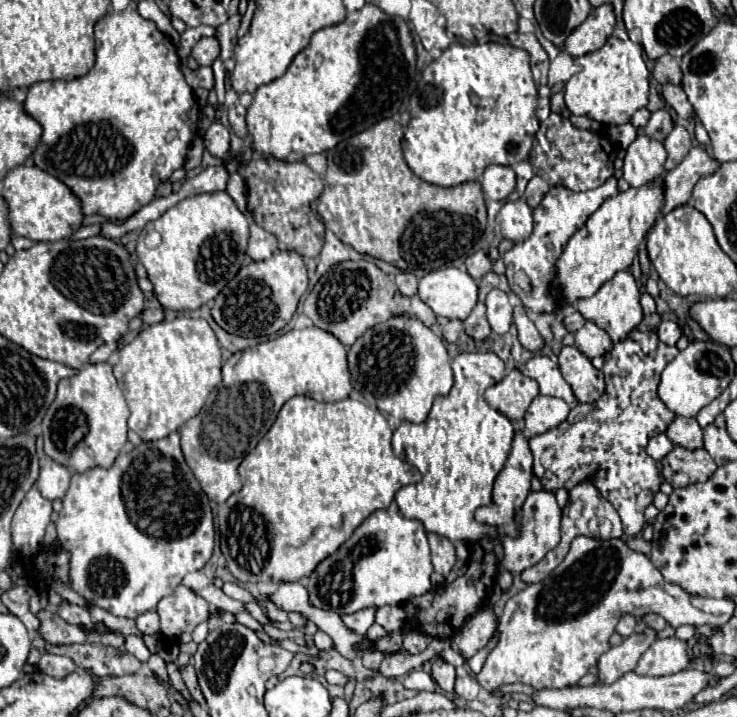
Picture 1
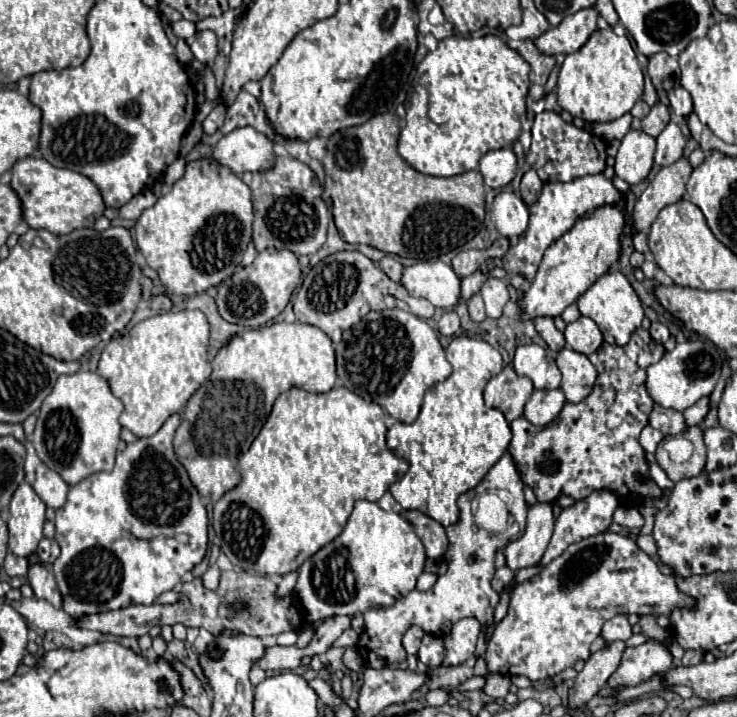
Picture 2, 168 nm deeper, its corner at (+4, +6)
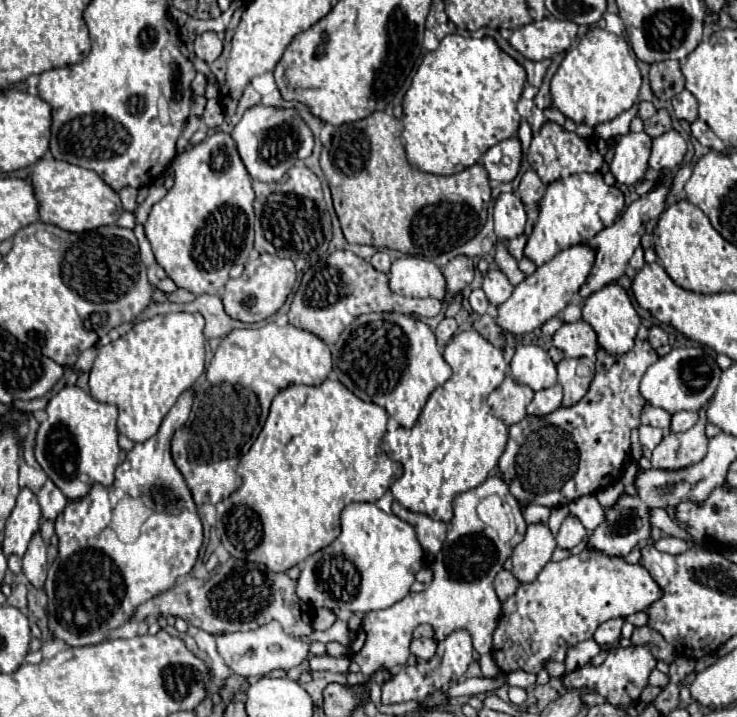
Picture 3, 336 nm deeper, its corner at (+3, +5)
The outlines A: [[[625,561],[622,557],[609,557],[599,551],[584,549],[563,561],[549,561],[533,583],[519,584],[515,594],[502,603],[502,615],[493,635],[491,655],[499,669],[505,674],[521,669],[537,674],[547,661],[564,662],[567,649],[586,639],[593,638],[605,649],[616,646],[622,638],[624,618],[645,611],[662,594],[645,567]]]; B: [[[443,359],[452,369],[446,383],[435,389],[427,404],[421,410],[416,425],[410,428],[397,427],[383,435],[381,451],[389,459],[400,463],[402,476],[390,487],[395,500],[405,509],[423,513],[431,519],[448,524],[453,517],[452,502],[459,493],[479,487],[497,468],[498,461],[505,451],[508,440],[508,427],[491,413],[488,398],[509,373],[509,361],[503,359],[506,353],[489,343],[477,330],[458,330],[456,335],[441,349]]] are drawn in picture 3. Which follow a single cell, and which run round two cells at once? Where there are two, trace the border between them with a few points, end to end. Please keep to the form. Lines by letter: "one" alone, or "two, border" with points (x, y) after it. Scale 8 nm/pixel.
A: two, border (623, 618), (615, 617), (605, 620), (594, 631), (593, 637)
B: one

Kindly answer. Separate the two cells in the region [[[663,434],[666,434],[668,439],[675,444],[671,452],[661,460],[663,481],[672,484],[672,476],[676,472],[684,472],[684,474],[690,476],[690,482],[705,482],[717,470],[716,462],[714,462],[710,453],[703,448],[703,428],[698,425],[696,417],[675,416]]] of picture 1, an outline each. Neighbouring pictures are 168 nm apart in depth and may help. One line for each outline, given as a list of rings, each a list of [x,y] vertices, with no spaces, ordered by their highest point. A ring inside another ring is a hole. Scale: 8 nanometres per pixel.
[[[675,416],[663,434],[677,446],[690,450],[703,448],[703,428],[698,425],[696,417]]]
[[[673,446],[661,460],[661,477],[672,484],[672,476],[676,472],[684,472],[690,476],[690,482],[705,482],[717,470],[717,464],[704,448],[690,450],[681,446]]]

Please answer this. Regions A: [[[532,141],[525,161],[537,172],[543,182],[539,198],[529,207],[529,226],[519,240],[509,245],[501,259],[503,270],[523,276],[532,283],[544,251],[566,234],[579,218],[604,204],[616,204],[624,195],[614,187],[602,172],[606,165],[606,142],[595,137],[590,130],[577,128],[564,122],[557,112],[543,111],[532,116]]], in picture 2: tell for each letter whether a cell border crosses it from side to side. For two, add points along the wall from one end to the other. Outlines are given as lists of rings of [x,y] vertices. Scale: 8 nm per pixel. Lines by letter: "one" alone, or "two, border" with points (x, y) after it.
A: two, border (601, 173), (584, 175), (569, 181), (543, 183)

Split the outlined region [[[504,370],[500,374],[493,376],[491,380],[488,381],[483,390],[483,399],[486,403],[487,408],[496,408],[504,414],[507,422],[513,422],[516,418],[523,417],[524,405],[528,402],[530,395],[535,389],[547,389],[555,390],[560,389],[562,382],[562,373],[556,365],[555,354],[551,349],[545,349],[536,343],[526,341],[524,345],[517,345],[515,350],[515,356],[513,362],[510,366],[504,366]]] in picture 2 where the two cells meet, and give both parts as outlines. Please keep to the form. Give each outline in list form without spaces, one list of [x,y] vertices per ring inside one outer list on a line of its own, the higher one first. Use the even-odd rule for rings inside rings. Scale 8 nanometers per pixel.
[[[526,341],[524,345],[517,345],[515,356],[511,366],[514,367],[516,374],[527,376],[532,380],[534,389],[555,390],[560,389],[562,382],[562,373],[556,365],[555,354],[551,349],[545,349],[536,343]]]
[[[513,366],[503,368],[484,387],[483,399],[487,408],[500,410],[507,422],[513,422],[523,417],[524,405],[535,389],[532,380],[516,374]]]

